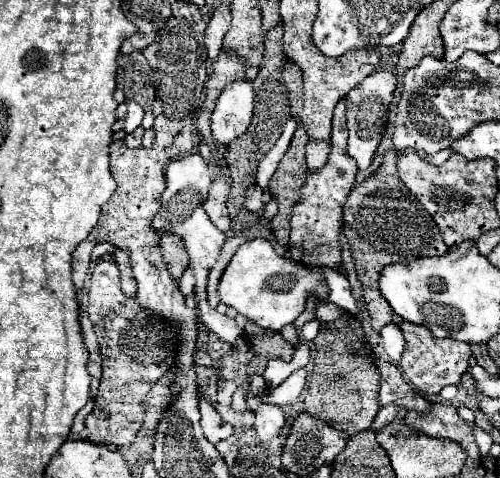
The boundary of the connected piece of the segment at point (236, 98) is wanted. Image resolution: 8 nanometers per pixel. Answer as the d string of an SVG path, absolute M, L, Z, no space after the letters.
M237 79L237 81L231 81L229 85L225 85L225 89L219 95L219 103L215 105L215 111L211 115L213 137L229 137L225 141L233 141L239 135L243 135L243 131L247 131L247 127L251 123L253 107L255 107L255 91L253 91L253 83L251 81Z

